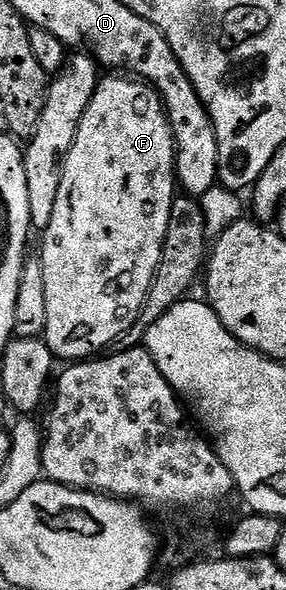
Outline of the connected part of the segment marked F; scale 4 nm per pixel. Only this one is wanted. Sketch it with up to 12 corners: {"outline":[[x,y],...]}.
{"outline":[[95,85],[38,259],[64,362],[136,323],[178,192],[159,94]]}

